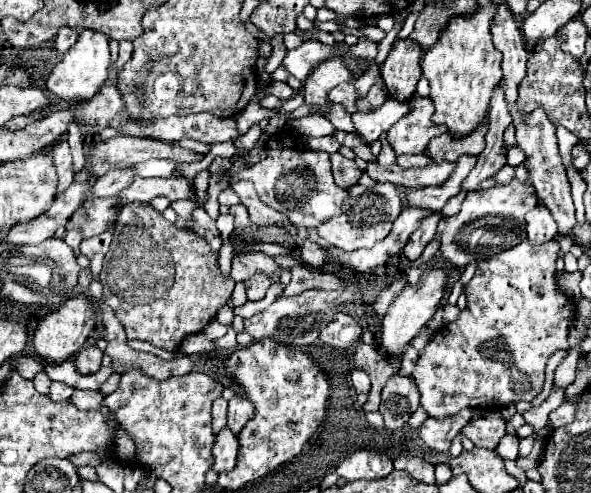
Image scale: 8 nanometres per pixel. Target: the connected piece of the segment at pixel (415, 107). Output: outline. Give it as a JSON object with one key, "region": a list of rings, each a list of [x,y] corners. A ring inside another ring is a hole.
{"region":[[[413,95],[405,101],[409,105],[409,113],[395,123],[389,133],[387,141],[391,143],[393,151],[397,155],[403,153],[423,153],[429,145],[429,141],[441,133],[447,131],[443,125],[435,125],[431,121],[433,115],[433,103],[429,97]]]}

